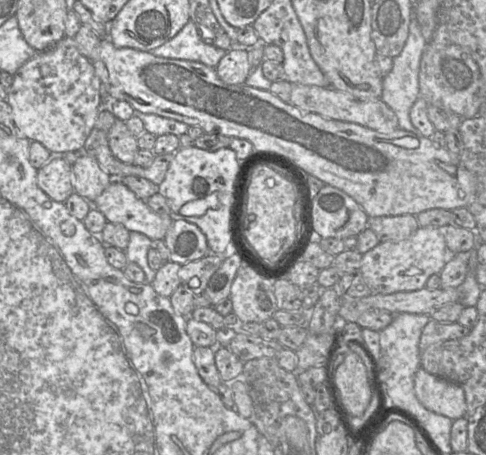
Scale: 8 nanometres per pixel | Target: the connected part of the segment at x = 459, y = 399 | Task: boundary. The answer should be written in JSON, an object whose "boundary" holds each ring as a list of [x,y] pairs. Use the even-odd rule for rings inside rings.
{"boundary":[[[419,367],[414,376],[414,391],[419,402],[434,413],[451,420],[467,415],[463,388],[428,373],[422,367]]]}

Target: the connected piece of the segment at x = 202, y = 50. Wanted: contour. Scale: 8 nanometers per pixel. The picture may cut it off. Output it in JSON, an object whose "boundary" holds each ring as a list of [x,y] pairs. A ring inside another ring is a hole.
{"boundary":[[[190,20],[173,38],[150,52],[158,57],[195,61],[215,68],[227,50],[204,42]]]}

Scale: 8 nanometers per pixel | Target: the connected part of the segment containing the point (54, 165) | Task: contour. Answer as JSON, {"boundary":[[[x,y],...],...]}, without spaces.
{"boundary":[[[51,157],[37,169],[37,184],[52,200],[64,203],[74,193],[72,165],[64,158]]]}

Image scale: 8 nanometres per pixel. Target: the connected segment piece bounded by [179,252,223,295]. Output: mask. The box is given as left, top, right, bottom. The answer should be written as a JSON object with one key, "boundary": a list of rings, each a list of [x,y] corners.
{"boundary":[[[208,253],[205,257],[181,265],[179,278],[182,285],[187,286],[194,295],[201,294],[223,262],[223,257]]]}

